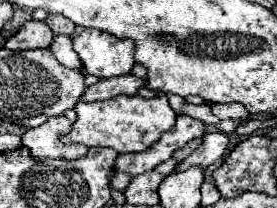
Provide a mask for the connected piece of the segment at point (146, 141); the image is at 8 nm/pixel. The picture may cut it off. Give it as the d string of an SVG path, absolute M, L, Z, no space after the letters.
M133 95L133 97L115 97L109 101L99 101L89 105L79 101L75 105L75 111L77 111L77 121L73 123L67 141L81 143L87 147L111 147L117 153L147 151L161 139L165 131L169 131L175 125L175 113L169 107L167 97L141 99Z

